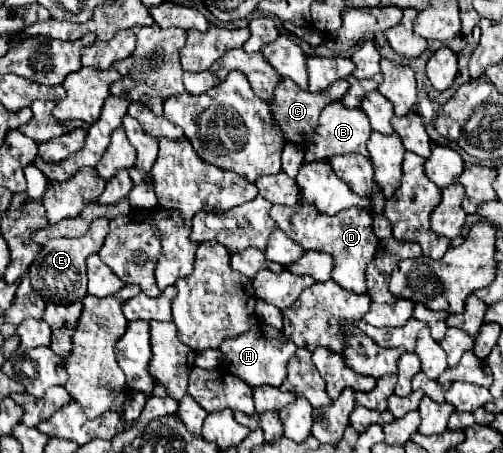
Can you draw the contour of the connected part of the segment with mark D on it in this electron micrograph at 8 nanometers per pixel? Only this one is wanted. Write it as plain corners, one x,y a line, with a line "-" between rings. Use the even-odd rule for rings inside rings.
300,198
296,208
272,206
270,216
278,224
278,228
282,228
304,250
326,252
334,258
334,268
332,268
330,278
336,284
340,284
344,290
350,290
356,294
366,292
364,270
366,270
368,260
374,258
376,244
378,244
378,238
372,230
372,214
370,212
364,212
364,208
348,208
334,216
328,216
328,214
316,212
316,208
312,208
312,204
304,204

